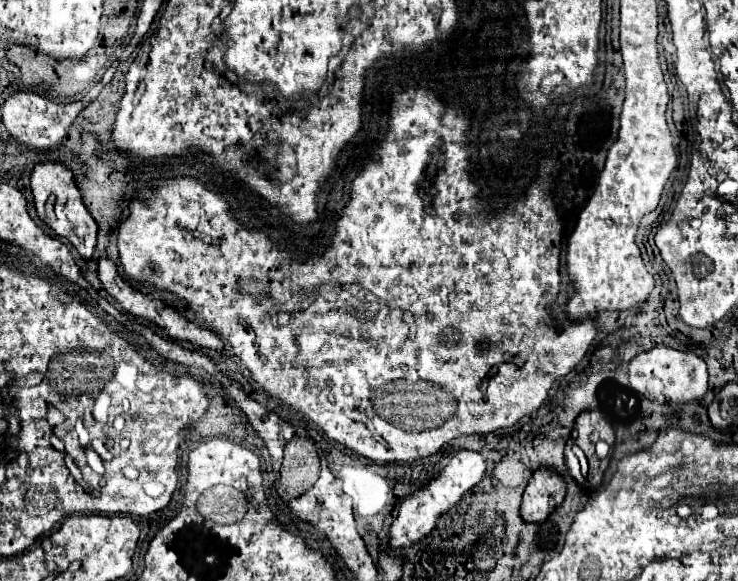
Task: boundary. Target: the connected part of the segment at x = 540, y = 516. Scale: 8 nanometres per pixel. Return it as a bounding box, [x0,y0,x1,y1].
[521,467,565,525]

